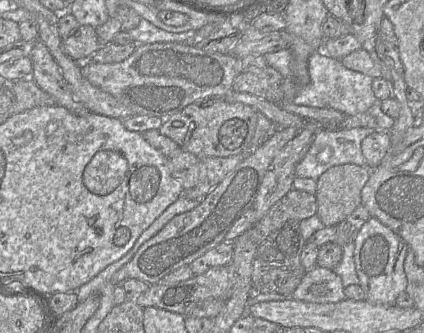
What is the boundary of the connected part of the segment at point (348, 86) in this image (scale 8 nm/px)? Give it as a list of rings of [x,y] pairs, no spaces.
[[[323,51],[314,52],[308,61],[310,83],[299,89],[293,103],[313,108],[331,108],[346,116],[366,113],[378,102],[372,90],[373,78],[346,68],[340,60],[330,58]]]

